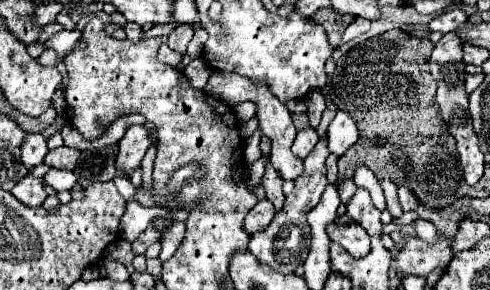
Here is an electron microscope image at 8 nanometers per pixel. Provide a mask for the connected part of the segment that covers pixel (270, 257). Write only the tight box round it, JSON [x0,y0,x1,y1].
[249,137,329,273]

